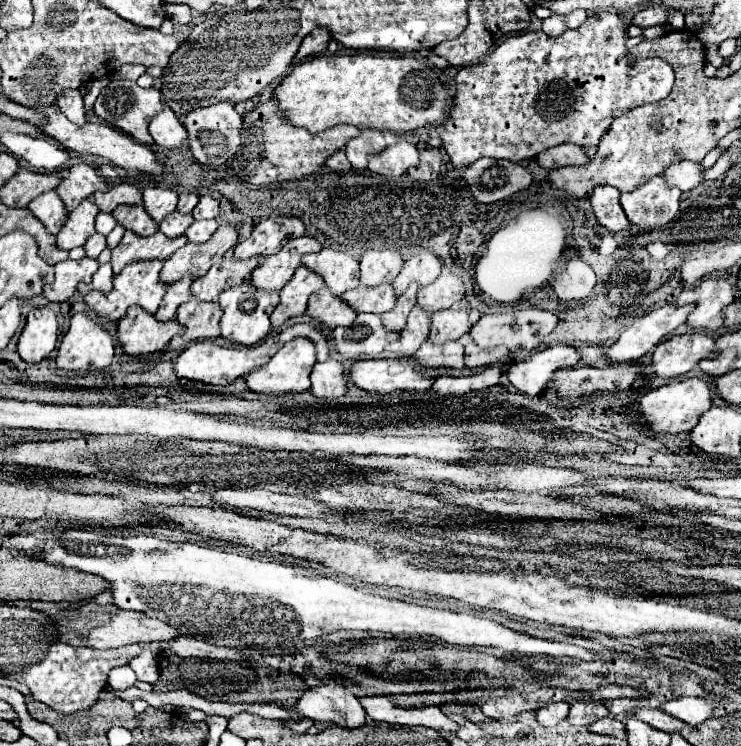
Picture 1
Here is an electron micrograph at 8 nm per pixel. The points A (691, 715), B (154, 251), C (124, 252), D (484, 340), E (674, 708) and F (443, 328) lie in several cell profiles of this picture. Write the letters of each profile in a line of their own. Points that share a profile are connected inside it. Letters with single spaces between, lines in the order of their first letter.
A E
B C
D
F

